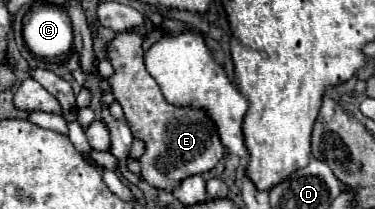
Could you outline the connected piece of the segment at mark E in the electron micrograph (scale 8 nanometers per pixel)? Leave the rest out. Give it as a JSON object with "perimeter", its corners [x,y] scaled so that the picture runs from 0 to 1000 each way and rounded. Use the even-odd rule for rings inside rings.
{"perimeter":[[[325,153],[325,163],[315,163],[293,201],[293,220],[288,220],[288,287],[304,316],[304,364],[293,373],[293,402],[299,402],[299,450],[309,459],[309,478],[320,488],[320,507],[331,526],[331,555],[341,574],[341,603],[347,603],[352,641],[363,660],[373,660],[373,670],[389,679],[389,727],[373,756],[379,852],[400,890],[411,890],[421,909],[459,919],[464,900],[480,890],[480,871],[491,852],[565,813],[597,756],[597,699],[592,699],[592,679],[581,660],[581,632],[576,632],[571,584],[555,565],[549,536],[512,526],[512,517],[485,517],[485,507],[459,507],[459,498],[448,498],[437,478],[437,459],[432,459],[416,383],[395,354],[395,335],[384,316],[379,191],[384,182],[368,172],[368,163],[357,163],[357,153]]]}

